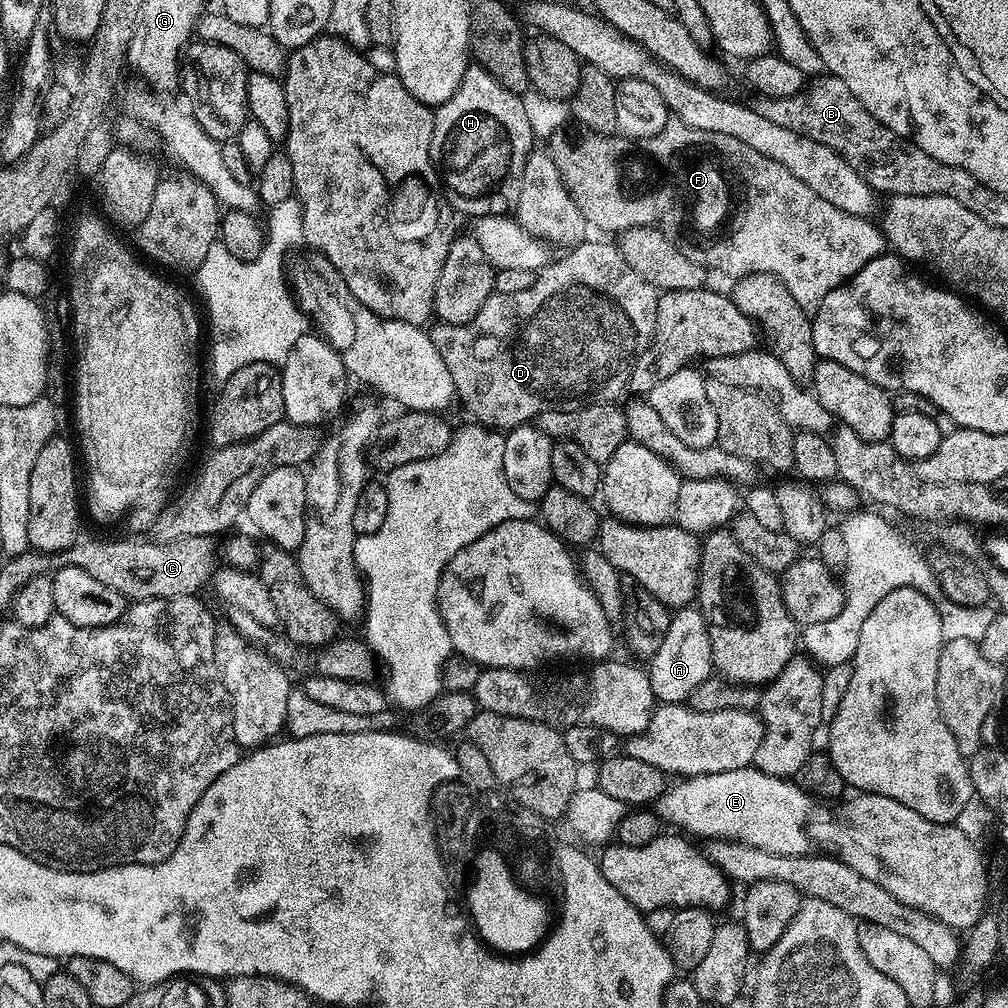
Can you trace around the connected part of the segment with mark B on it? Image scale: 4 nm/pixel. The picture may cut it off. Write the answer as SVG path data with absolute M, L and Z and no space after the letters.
M821 74L792 96L756 96L751 101L750 107L758 114L762 114L762 118L770 118L770 122L774 122L777 126L786 126L786 130L794 130L814 142L822 142L822 146L830 146L830 150L838 153L843 160L850 161L862 179L877 193L888 196L940 196L940 180L936 180L936 176L912 176L912 168L900 168L900 164L904 164L904 152L908 152L908 156L916 156L919 146L915 144L912 148L908 148L911 140L900 144L902 138L879 124L861 106L858 98L854 98L854 94L846 90L846 82L842 82L842 78Z

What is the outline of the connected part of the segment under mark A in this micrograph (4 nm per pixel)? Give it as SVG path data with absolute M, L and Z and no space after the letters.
M685 606L671 613L666 634L659 637L660 645L652 656L652 665L647 665L648 681L653 697L660 704L682 704L691 692L713 675L712 647L708 624L704 613L696 606Z

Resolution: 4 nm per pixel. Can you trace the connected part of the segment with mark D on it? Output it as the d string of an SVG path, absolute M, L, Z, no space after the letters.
M581 242L565 254L561 260L553 259L544 265L536 273L536 280L529 288L514 290L514 294L493 291L486 298L474 318L470 318L465 324L441 324L433 323L430 328L432 342L437 353L445 364L445 369L450 372L455 388L455 399L473 416L475 423L487 426L493 430L511 430L520 424L529 423L533 418L539 417L540 413L547 408L578 408L586 404L603 404L615 401L616 395L622 393L628 386L628 375L638 358L648 349L652 343L652 337L656 335L656 297L658 289L646 278L634 274L630 266L622 258L619 247L610 244L588 244Z

